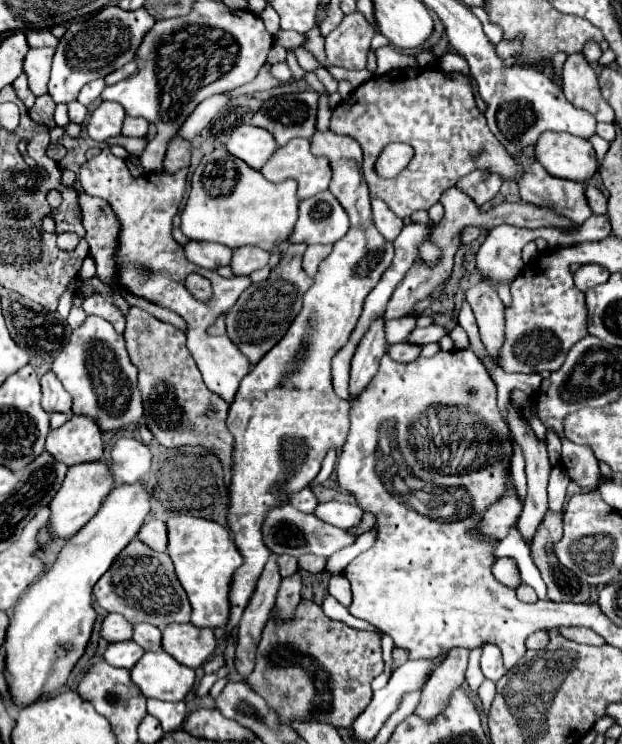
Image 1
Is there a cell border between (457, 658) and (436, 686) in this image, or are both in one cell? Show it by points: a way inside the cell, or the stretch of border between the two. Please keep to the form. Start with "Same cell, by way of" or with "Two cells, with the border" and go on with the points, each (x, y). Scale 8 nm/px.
Same cell, by way of (444, 673)

